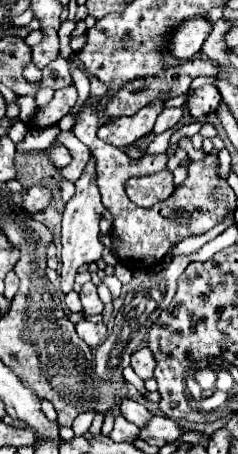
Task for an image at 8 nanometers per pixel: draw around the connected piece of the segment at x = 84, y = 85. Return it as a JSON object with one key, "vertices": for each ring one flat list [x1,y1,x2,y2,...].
{"vertices":[[70,58,67,61,70,67,74,85,78,92,77,104,75,104,70,112,72,115,76,115,80,111,80,108,84,104,85,100,89,97,90,81,86,75,78,68,73,59]]}

